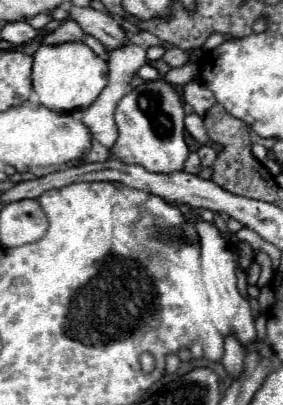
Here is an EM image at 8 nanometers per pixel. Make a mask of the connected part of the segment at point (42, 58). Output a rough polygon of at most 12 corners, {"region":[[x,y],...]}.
{"region":[[84,42],[40,46],[32,86],[52,112],[88,108],[108,64]]}

